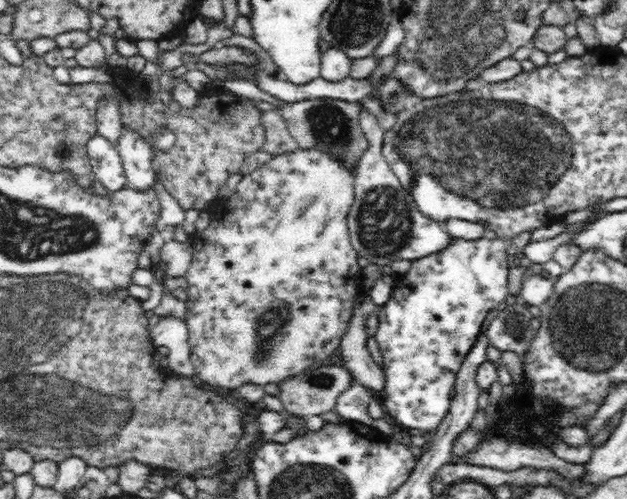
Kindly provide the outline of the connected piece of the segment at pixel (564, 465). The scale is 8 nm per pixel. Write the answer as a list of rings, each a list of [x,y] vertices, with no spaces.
[[[502,438],[488,439],[483,442],[479,448],[469,451],[463,458],[453,456],[451,463],[469,463],[483,466],[490,466],[491,468],[499,469],[500,471],[512,471],[523,467],[537,467],[539,469],[547,469],[557,471],[563,477],[569,479],[580,479],[585,475],[585,464],[569,463],[563,458],[555,455],[555,453],[540,446],[540,444],[522,444],[522,442],[506,442]]]

